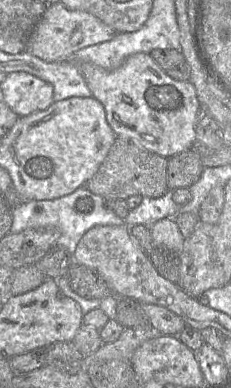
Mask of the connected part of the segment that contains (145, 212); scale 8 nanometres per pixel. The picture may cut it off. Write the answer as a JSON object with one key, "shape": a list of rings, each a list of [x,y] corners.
{"shape":[[[173,190],[159,198],[143,197],[141,204],[130,210],[125,218],[126,225],[144,225],[151,228],[156,222],[175,215],[181,206],[172,199]]]}

